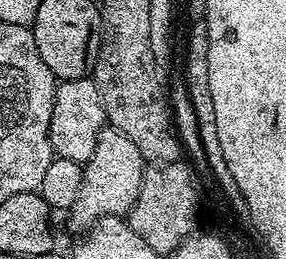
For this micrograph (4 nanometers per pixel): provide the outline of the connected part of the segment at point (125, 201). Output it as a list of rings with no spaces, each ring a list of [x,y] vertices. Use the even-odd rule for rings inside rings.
[[[106,124],[95,140],[95,156],[83,163],[83,188],[79,188],[79,200],[75,200],[72,213],[84,224],[92,224],[110,216],[128,215],[129,209],[141,191],[141,181],[147,169],[147,163],[139,148],[123,132]]]

